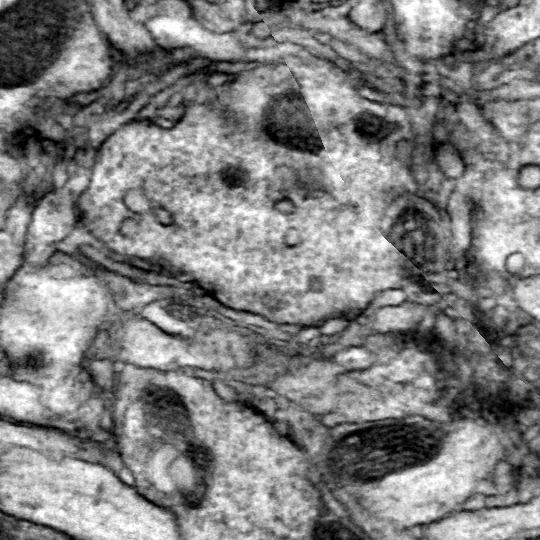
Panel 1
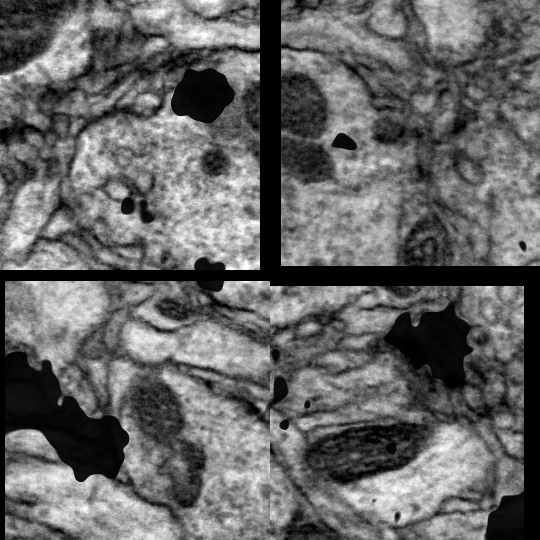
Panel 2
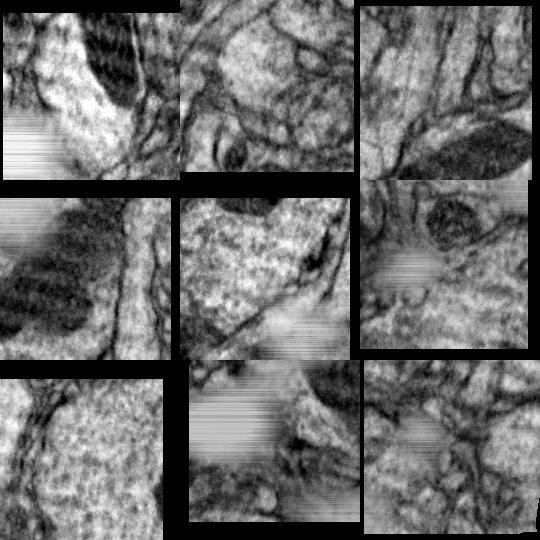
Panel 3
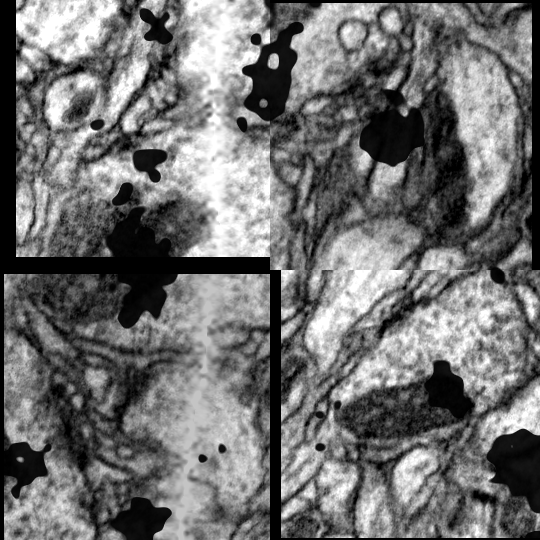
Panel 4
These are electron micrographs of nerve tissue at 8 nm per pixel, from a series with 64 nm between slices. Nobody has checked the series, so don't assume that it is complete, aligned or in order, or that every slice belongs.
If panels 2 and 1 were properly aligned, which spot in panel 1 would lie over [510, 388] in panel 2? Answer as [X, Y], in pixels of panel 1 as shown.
[517, 360]

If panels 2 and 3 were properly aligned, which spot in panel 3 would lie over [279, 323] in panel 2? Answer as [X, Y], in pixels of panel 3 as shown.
[35, 493]

